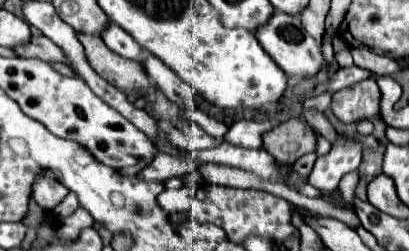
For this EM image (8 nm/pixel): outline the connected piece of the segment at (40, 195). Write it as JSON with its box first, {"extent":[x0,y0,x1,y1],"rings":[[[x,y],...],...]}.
{"extent":[34,181,68,213],"rings":[[[36,181],[36,189],[34,189],[34,199],[40,205],[42,211],[52,213],[56,205],[62,203],[62,199],[68,195],[68,189],[64,189],[64,185],[60,185],[58,181]]]}

